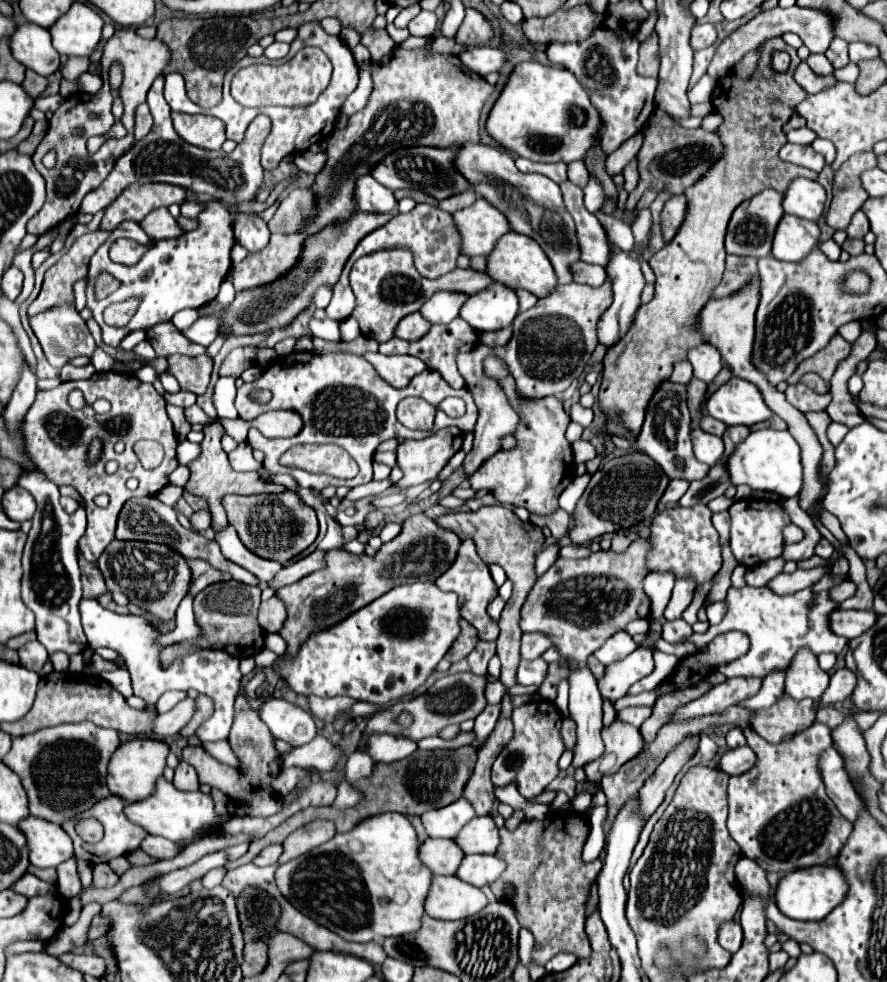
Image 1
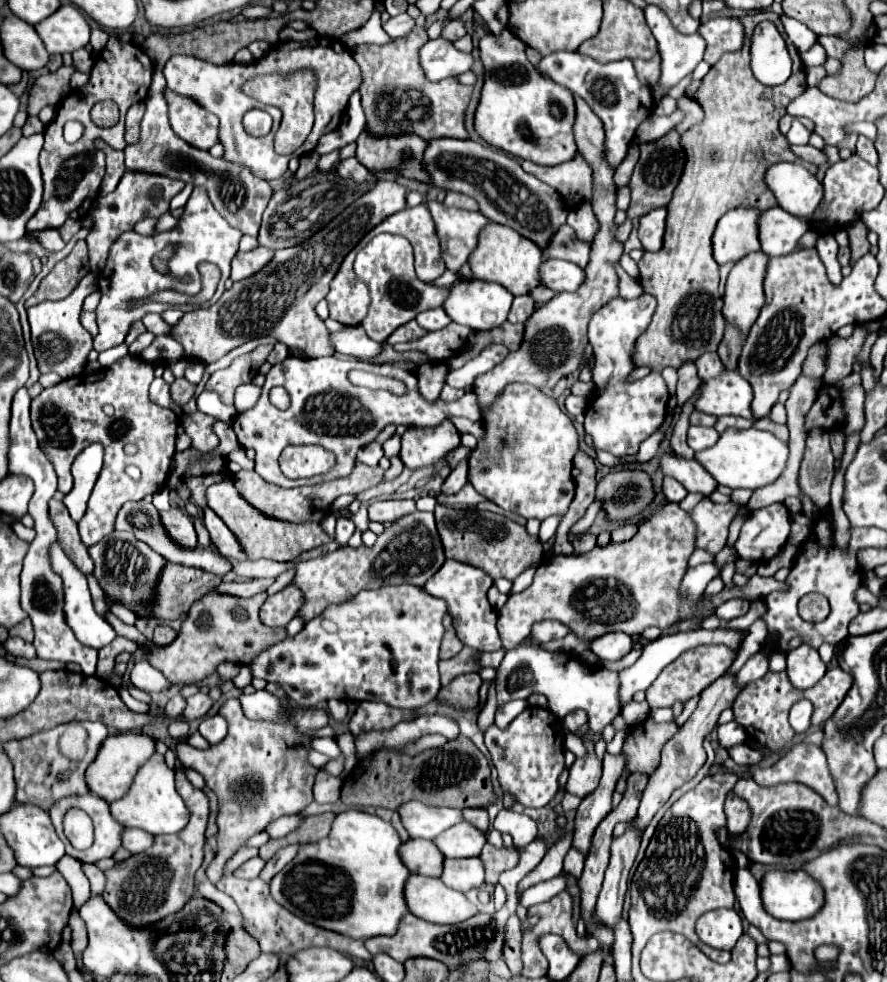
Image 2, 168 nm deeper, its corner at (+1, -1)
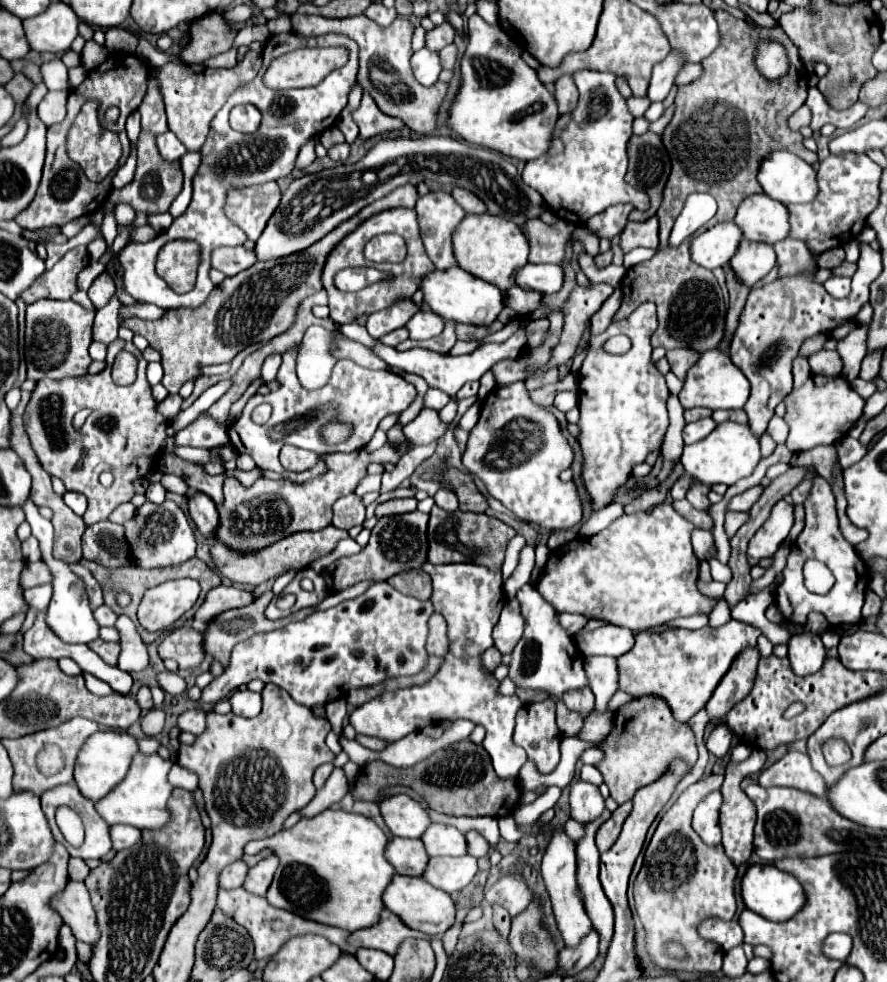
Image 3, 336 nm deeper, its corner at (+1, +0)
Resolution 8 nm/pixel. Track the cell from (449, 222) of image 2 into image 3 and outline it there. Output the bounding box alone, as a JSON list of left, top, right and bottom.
[415,191,465,269]

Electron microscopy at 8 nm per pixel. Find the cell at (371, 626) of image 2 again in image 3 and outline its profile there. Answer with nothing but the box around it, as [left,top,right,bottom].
[201,581,431,707]

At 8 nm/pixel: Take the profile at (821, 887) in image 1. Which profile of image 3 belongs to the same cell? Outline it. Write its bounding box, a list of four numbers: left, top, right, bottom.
[741,863,805,921]

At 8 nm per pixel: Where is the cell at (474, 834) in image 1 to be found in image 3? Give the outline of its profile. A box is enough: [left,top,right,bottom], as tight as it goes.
[421,823,467,857]

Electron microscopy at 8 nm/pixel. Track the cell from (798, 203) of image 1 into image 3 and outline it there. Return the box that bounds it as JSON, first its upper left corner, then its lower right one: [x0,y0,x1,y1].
[757,151,817,205]

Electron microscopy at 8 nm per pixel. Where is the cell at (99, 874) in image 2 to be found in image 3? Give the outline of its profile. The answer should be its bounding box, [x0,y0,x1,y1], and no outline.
[69,857,89,881]

